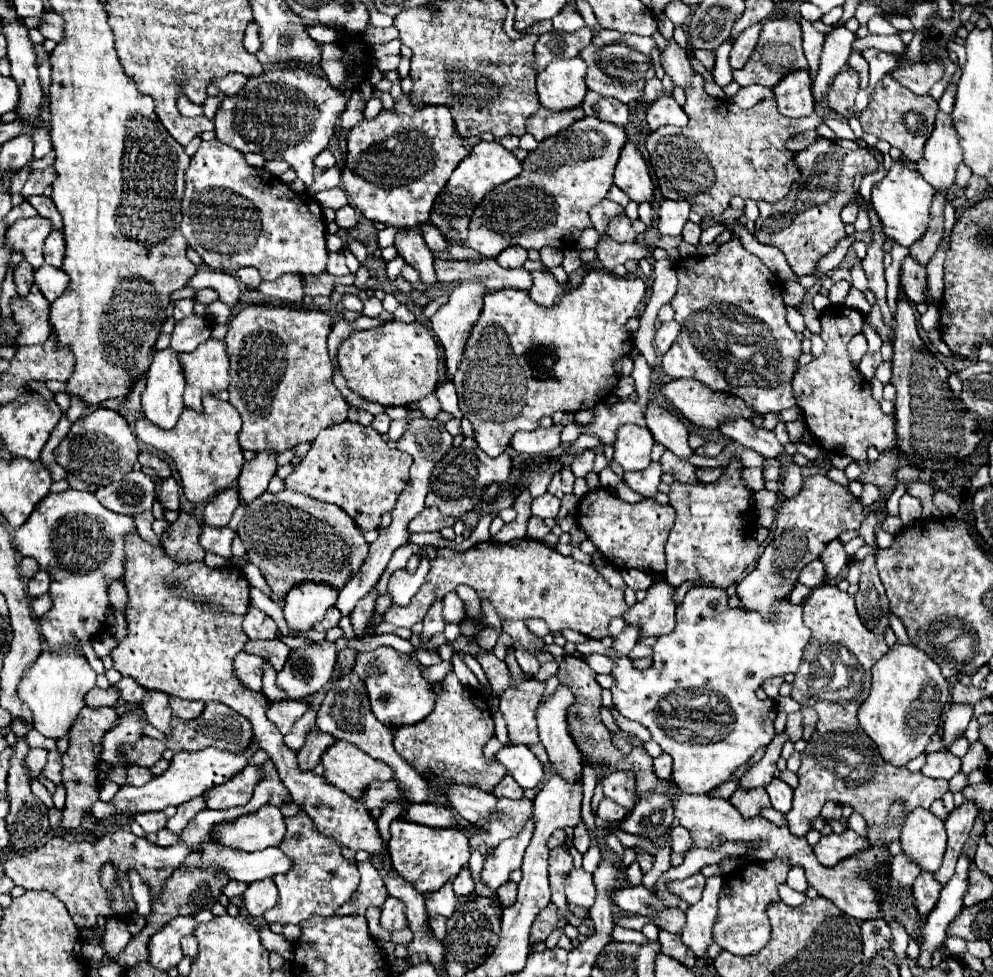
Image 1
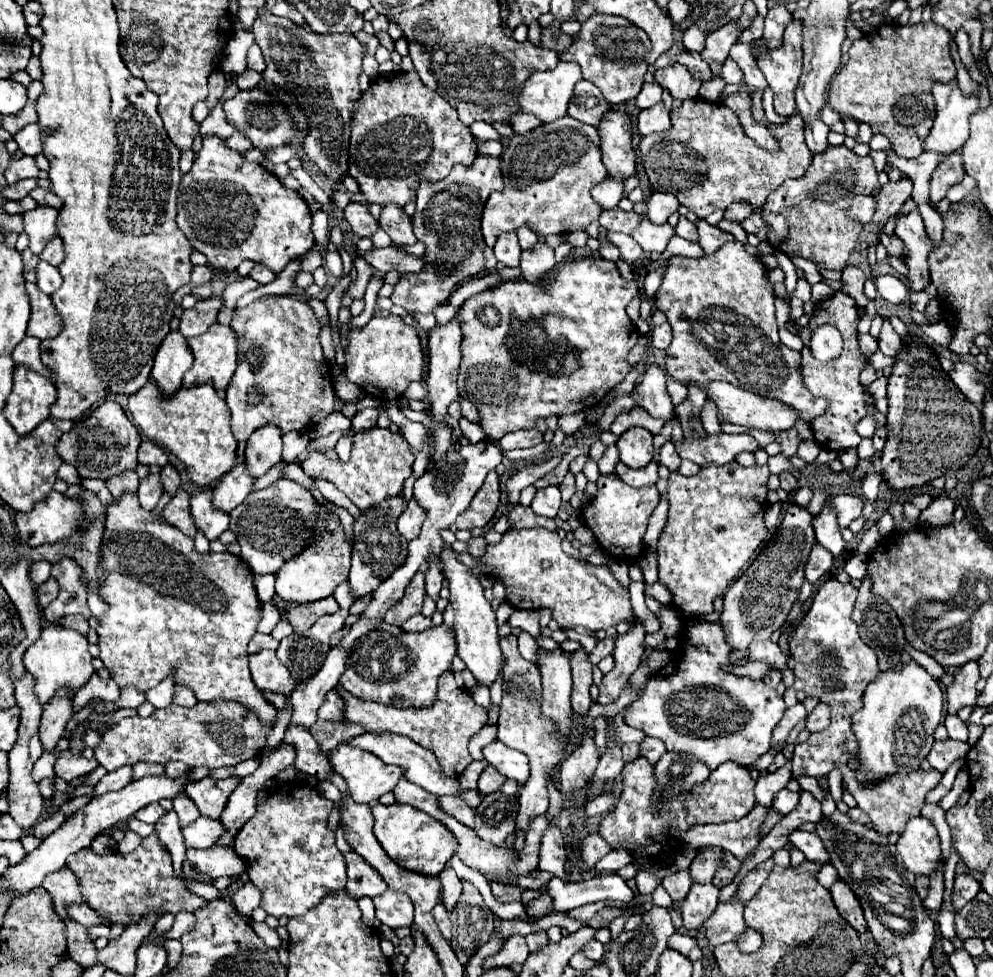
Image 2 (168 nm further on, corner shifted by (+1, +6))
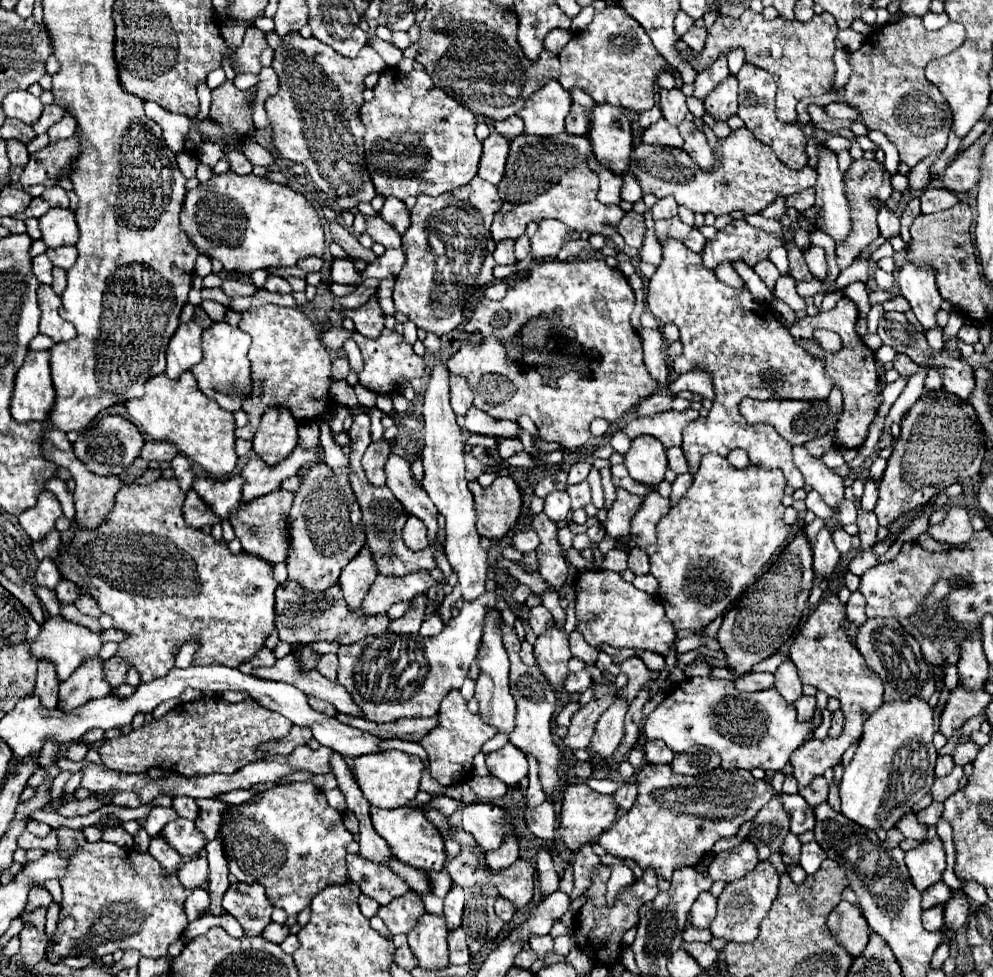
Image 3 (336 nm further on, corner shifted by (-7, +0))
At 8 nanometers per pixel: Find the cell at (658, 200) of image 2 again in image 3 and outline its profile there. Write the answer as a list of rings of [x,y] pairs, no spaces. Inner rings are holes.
[[[672,196],[660,198],[654,206],[652,206],[652,218],[654,220],[664,220],[664,218],[672,218],[678,214],[678,204]]]

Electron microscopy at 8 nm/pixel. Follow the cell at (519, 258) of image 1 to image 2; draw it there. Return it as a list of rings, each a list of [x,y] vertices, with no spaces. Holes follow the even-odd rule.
[[[504,232],[494,244],[494,256],[500,264],[504,266],[518,266],[520,264],[520,252],[522,248],[518,246],[518,238],[514,232]]]

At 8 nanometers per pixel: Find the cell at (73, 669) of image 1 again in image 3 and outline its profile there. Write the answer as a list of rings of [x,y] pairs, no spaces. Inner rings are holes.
[[[56,616],[56,618],[46,618],[40,634],[38,634],[38,640],[34,642],[32,650],[34,650],[34,656],[36,660],[48,660],[56,666],[56,674],[58,674],[58,680],[64,682],[70,678],[70,674],[80,668],[86,660],[94,658],[98,652],[100,652],[100,636],[90,632],[88,628],[80,626],[80,624],[74,624],[62,616]]]

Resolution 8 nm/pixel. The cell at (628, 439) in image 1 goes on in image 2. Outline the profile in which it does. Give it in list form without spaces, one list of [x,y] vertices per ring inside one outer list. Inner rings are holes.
[[[632,428],[628,432],[624,432],[616,446],[620,450],[620,460],[628,466],[628,468],[644,468],[648,466],[648,462],[652,462],[654,456],[654,436],[648,434],[648,430],[644,428]]]

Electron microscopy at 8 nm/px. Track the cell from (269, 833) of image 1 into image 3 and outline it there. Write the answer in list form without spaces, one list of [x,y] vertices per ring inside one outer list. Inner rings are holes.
[[[180,818],[168,824],[160,836],[166,838],[172,844],[172,848],[176,848],[182,856],[190,856],[190,858],[200,856],[200,852],[208,844],[204,834],[196,828],[194,822],[180,820]]]

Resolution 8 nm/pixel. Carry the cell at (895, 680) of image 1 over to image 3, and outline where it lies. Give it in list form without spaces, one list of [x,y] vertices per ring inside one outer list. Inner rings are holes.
[[[912,696],[908,700],[894,700],[884,702],[866,722],[864,732],[858,744],[858,750],[852,762],[844,768],[842,784],[840,784],[840,800],[842,800],[842,814],[852,822],[870,828],[870,830],[890,830],[896,820],[914,804],[918,804],[924,794],[930,792],[934,784],[934,766],[936,766],[936,748],[932,744],[934,738],[934,708],[928,700],[920,696]]]

